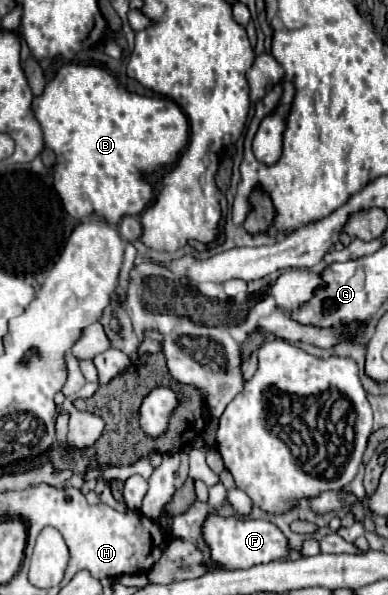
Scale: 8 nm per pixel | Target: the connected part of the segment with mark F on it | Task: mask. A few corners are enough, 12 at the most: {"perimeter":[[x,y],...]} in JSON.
{"perimeter":[[203,520],[207,570],[245,570],[289,560],[269,520]]}

